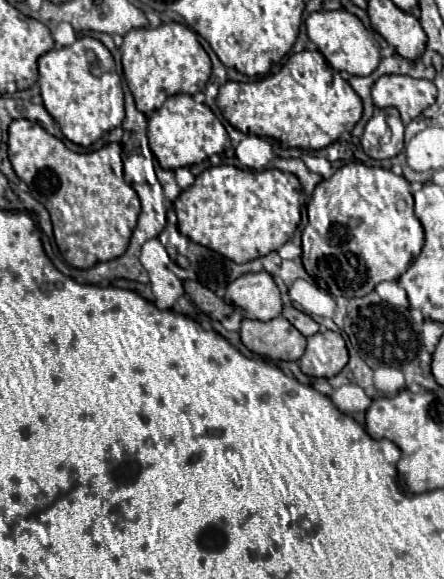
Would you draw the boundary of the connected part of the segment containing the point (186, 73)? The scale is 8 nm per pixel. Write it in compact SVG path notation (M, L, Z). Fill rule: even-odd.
M165 23L157 29L131 29L123 37L121 55L125 81L141 113L159 109L171 95L195 95L199 91L205 91L211 75L211 59L205 53L203 45L197 41L197 33L181 23Z

